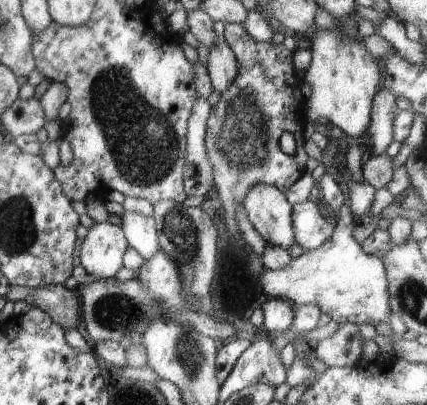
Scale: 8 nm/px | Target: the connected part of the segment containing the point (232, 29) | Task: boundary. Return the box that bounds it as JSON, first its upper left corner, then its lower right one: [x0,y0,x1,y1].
[206,22,309,241]

